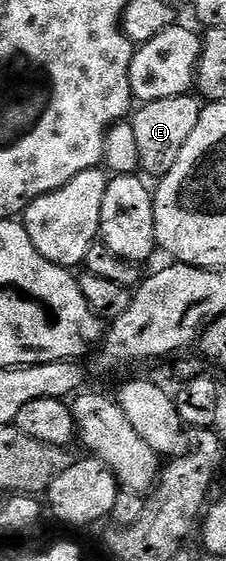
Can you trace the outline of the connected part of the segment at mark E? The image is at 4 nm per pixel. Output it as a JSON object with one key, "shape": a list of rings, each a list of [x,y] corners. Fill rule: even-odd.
{"shape":[[[181,93],[172,95],[172,99],[141,102],[133,110],[129,124],[136,135],[138,168],[147,178],[161,179],[168,175],[168,171],[172,171],[176,158],[180,156],[180,150],[184,148],[184,143],[188,143],[188,135],[192,135],[196,123],[200,123],[203,108],[203,102],[197,96]]]}

